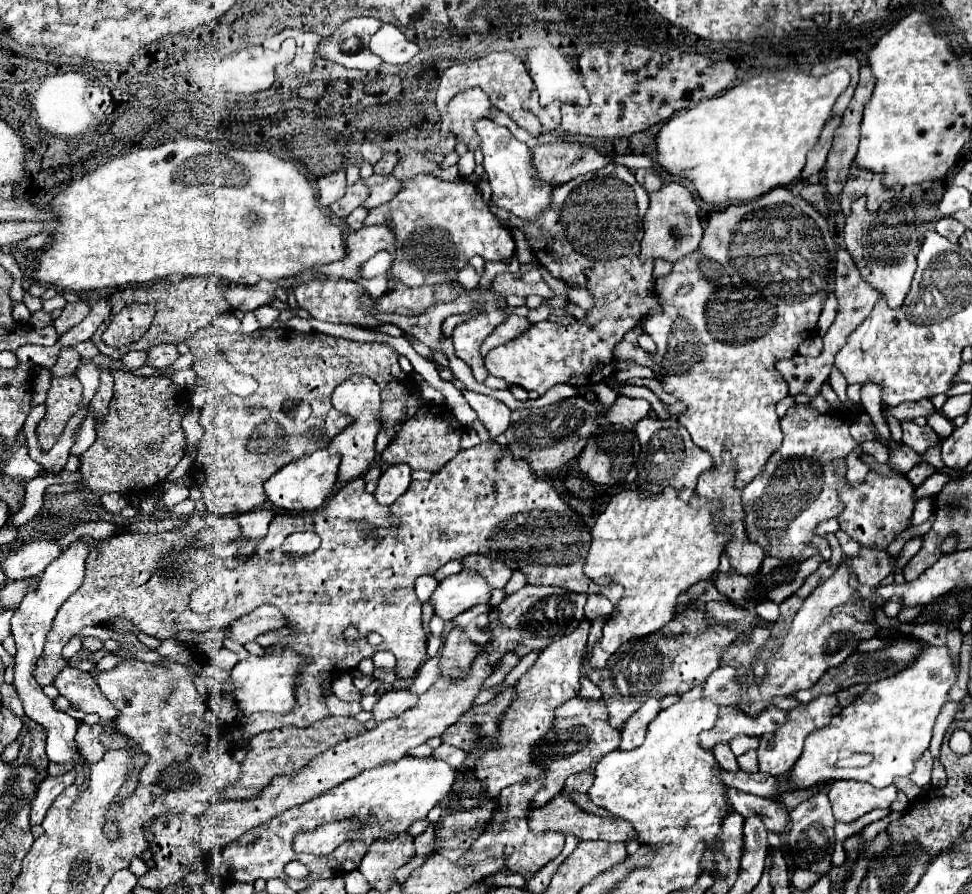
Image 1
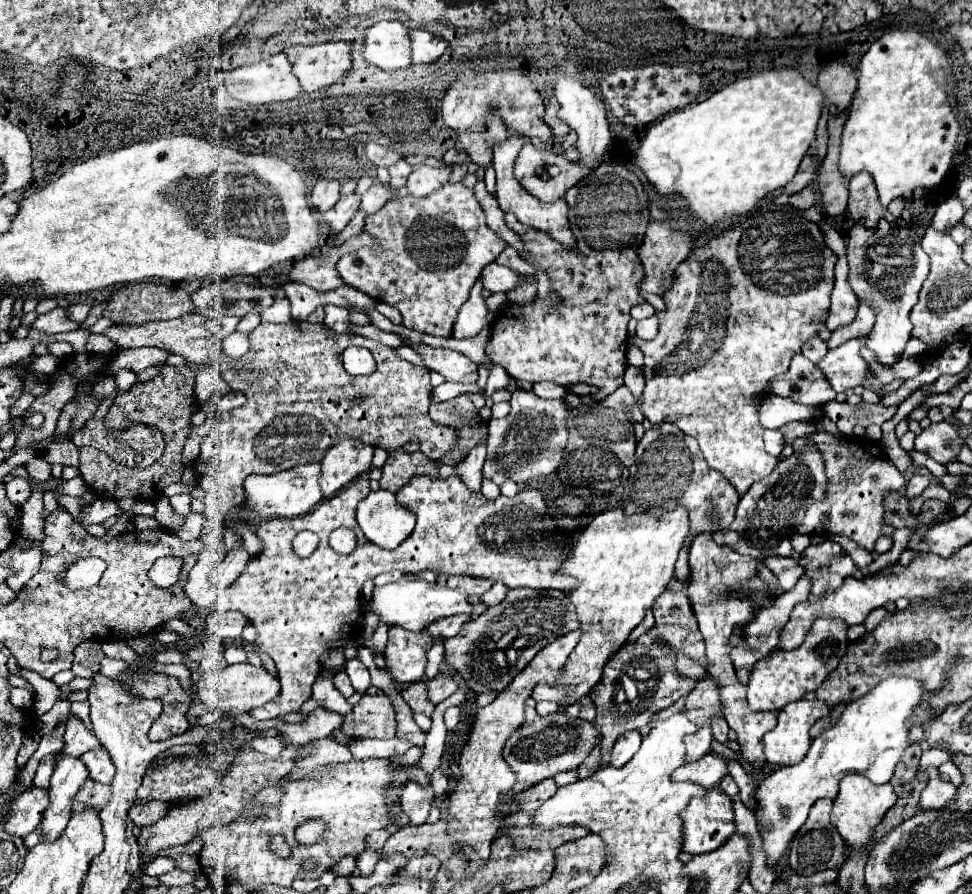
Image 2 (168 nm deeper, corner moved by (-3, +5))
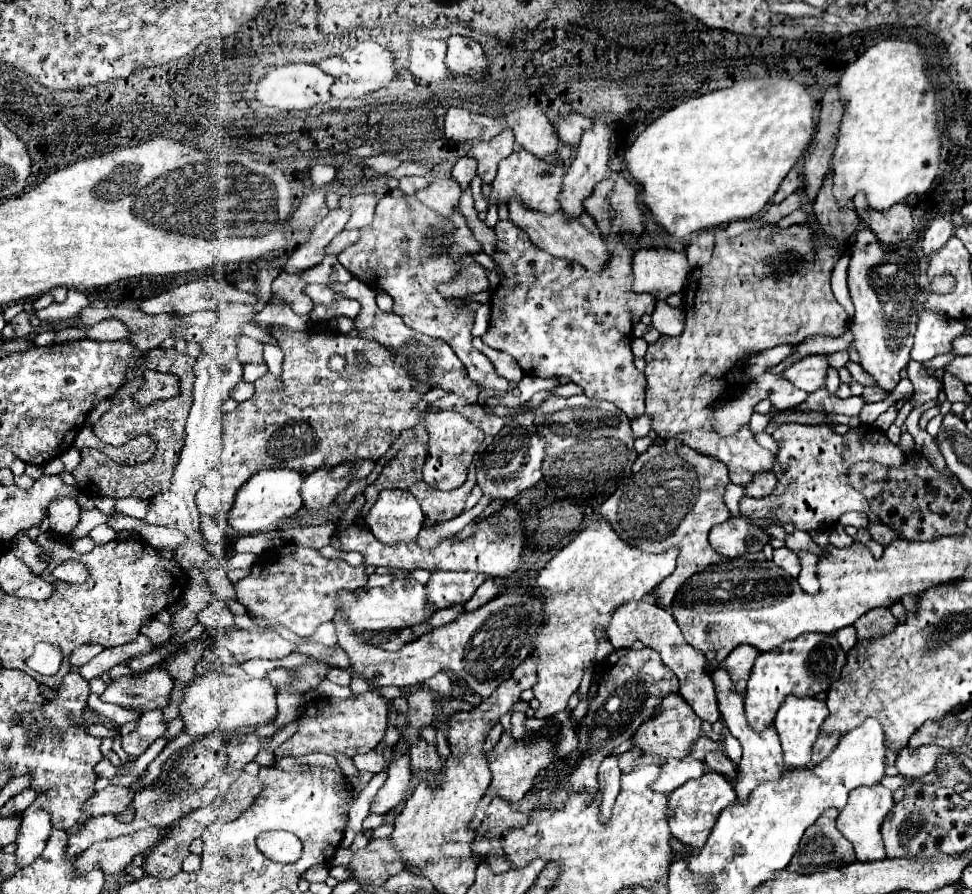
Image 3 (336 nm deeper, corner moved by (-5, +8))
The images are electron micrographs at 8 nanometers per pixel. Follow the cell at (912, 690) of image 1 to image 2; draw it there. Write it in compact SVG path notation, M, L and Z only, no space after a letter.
M888 678L888 680L880 682L870 694L866 694L860 700L850 702L846 706L844 714L840 716L840 720L836 722L836 726L828 728L816 740L812 740L812 746L810 746L806 758L798 766L778 768L776 772L766 776L758 784L758 788L752 792L752 798L756 800L754 816L756 816L756 826L758 826L758 832L762 838L762 846L766 852L766 866L770 866L770 868L778 866L782 854L786 852L788 844L792 842L792 838L796 836L800 826L806 822L808 810L812 808L812 804L816 800L820 800L820 798L834 800L836 798L836 788L838 788L840 778L844 778L846 774L864 774L874 784L890 782L890 778L894 774L894 766L898 764L902 752L908 748L908 732L910 732L908 718L910 718L912 710L916 708L920 694L922 694L922 688L912 678Z

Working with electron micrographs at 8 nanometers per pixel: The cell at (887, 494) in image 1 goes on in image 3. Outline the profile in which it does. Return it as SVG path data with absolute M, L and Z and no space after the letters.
M788 423L780 425L772 437L780 445L774 465L774 475L778 477L776 491L762 499L744 497L740 501L740 513L750 519L780 517L782 523L792 523L800 531L814 531L820 525L836 525L840 515L848 511L870 511L866 497L848 483L848 471L854 463L878 461L888 467L904 465L900 447L890 443L884 431L874 425L860 425L840 435L824 425Z

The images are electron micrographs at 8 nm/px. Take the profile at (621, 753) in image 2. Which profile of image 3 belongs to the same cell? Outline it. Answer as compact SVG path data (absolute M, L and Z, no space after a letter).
M608 755L602 765L600 765L600 789L604 793L604 799L602 799L602 815L600 819L606 823L606 819L610 819L610 811L612 811L612 805L614 805L614 799L620 791L620 767L618 767L618 759L620 755Z

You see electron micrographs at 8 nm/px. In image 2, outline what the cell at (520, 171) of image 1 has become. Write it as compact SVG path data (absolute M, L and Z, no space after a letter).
M510 134L508 140L496 144L494 148L494 160L492 160L492 166L496 170L496 200L500 204L500 208L504 212L512 212L518 222L526 224L526 226L532 226L544 234L548 234L552 240L560 242L566 250L576 250L576 238L574 234L570 232L570 222L568 222L568 204L564 200L556 200L556 202L540 202L538 198L534 198L532 194L528 194L514 178L512 174L512 164L516 160L516 154L520 152L524 144L524 138L522 136L516 136L516 134Z

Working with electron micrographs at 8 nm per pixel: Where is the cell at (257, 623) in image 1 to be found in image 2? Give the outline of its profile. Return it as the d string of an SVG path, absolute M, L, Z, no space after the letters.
M210 612L206 618L206 632L224 640L240 638L242 628L250 624L240 612Z

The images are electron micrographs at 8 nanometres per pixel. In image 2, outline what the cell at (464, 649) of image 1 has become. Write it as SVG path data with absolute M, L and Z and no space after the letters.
M436 676L432 682L428 682L428 700L432 704L440 704L450 694L454 694L462 686L460 676Z

